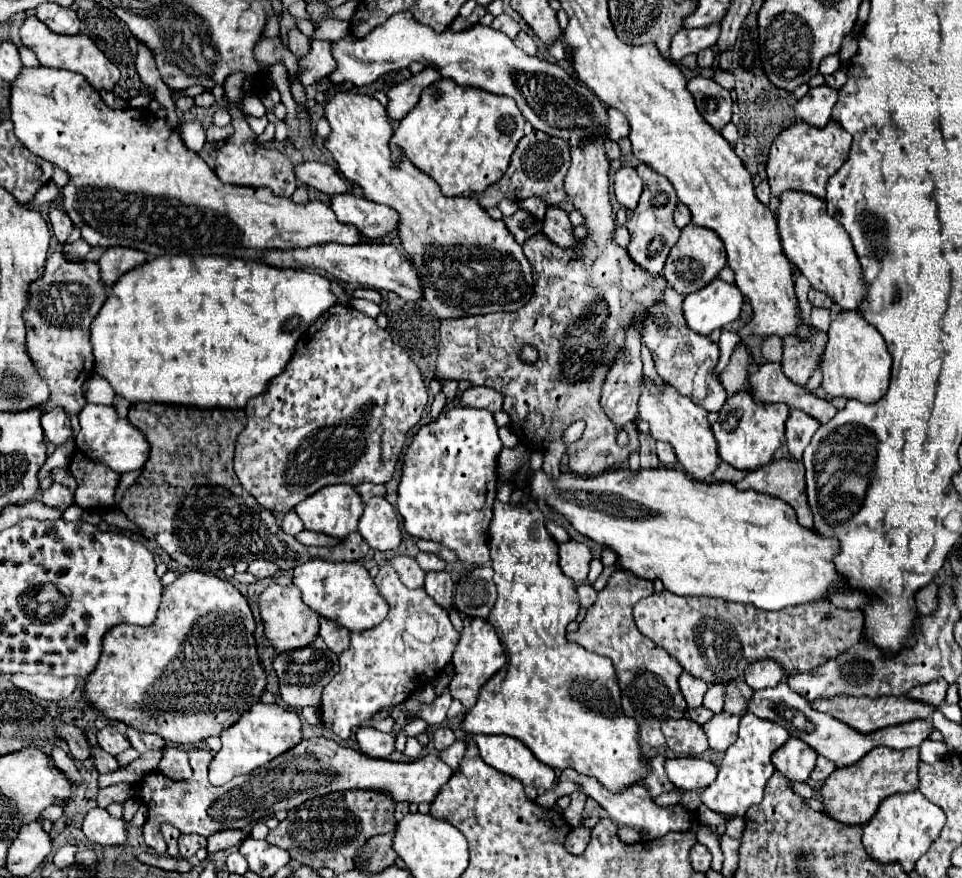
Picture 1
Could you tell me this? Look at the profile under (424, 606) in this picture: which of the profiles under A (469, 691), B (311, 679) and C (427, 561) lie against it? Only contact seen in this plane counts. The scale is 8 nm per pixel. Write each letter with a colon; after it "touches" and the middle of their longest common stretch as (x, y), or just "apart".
A: touches (454, 648)
B: touches (329, 681)
C: apart

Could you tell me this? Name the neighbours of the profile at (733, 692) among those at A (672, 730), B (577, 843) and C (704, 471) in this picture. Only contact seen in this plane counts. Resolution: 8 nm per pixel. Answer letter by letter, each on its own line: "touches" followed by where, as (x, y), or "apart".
A: apart
B: apart
C: apart

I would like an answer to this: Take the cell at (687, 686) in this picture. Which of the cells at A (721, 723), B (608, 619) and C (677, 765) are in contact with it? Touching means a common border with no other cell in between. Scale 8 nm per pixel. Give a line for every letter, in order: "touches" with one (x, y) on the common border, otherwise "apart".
A: apart
B: touches (681, 691)
C: apart

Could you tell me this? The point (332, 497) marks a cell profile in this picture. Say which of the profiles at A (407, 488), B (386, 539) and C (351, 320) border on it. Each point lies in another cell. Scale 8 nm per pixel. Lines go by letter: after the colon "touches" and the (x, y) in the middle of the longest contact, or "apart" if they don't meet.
A: apart
B: touches (360, 516)
C: touches (306, 498)

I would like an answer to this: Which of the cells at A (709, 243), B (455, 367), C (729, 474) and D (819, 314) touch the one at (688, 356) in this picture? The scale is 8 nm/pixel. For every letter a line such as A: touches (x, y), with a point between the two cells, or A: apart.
A: touches (676, 290)
B: touches (653, 304)
C: apart
D: apart

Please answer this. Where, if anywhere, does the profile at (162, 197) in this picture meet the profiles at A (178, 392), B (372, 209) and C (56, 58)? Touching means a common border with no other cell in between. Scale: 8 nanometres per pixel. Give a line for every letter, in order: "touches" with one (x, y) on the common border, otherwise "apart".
A: touches (188, 254)
B: touches (343, 222)
C: touches (72, 71)

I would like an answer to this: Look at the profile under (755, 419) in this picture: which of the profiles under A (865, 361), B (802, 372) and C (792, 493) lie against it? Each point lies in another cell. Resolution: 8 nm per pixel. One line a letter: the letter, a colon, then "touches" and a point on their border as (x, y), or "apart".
A: apart
B: apart
C: touches (760, 466)

